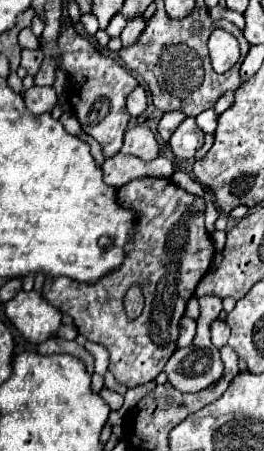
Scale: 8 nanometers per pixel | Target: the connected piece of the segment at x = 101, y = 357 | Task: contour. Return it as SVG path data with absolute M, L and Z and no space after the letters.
M87 341L87 347L85 347L85 349L95 357L97 373L99 373L99 375L105 375L107 365L109 365L109 351L107 351L103 345L99 345L99 343L91 343L91 341Z

